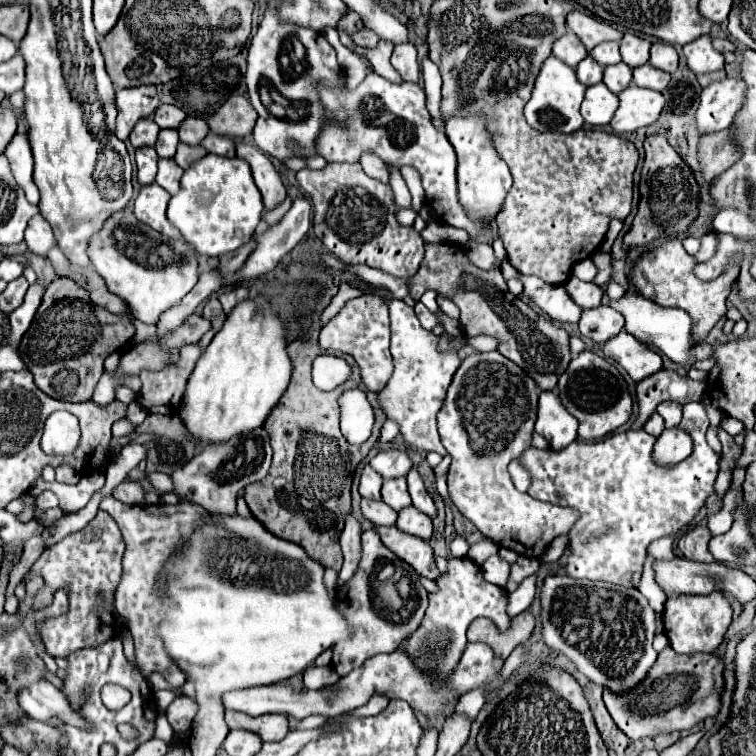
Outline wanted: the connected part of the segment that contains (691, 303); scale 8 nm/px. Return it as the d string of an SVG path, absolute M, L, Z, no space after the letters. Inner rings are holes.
M670 238L666 244L658 246L656 250L644 254L634 270L632 270L632 282L640 290L640 294L658 306L672 306L672 308L684 308L690 318L694 320L694 338L702 342L712 326L726 314L726 298L730 294L730 288L734 284L734 278L726 272L716 280L704 282L694 274L694 258L684 250L682 242L678 238Z

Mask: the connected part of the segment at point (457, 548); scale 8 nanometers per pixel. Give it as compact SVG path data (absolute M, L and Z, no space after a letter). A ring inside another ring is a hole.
M456 536L454 540L452 540L452 544L450 544L450 550L452 550L452 556L456 556L456 558L464 558L466 556L466 552L468 552L468 542L462 536Z

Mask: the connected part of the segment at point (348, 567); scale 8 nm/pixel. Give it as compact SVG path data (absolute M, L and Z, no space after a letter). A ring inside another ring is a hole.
M348 512L346 524L344 524L344 530L340 536L340 546L344 552L344 564L340 570L340 580L344 580L344 582L348 582L352 578L352 574L356 572L356 566L360 560L360 534L362 534L360 522L356 520L356 516L352 512Z

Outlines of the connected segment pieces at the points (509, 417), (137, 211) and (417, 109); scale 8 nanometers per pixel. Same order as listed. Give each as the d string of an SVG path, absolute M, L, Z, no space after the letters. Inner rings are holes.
M478 352L468 356L456 370L444 406L438 412L438 432L446 452L452 456L448 472L450 500L462 512L462 516L476 524L486 538L526 558L540 558L556 536L570 532L580 514L576 508L546 504L518 492L508 474L508 464L532 446L534 404L538 404L538 394L538 384L518 364L510 362L498 352Z
M156 182L146 184L140 188L140 194L134 202L134 216L170 238L180 238L180 230L166 218L168 200L170 194L162 186L158 186Z
M368 74L366 80L352 92L346 86L338 86L332 92L320 86L320 98L326 110L346 110L346 126L326 124L318 140L318 154L328 162L358 162L362 152L378 154L386 164L404 166L410 164L422 174L422 186L426 190L426 204L434 208L438 216L450 226L464 228L474 240L488 228L484 220L472 220L458 200L456 188L456 152L446 134L436 130L426 110L426 94L418 82L392 84L378 74Z

